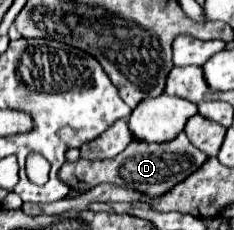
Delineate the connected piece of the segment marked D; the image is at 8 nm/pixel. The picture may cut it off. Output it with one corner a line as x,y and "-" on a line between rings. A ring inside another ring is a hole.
181,133
173,141
167,143
145,143
145,141
131,141
125,151
121,151
113,159
105,161
85,161
79,159
75,163
65,163
59,169
59,179
69,185
71,189
91,189
99,183
113,183
119,187
133,189
147,197
161,197
167,191
173,189
173,185
179,185
185,181
191,173
195,173
203,163
207,161
207,155
199,151
195,145
189,143
187,135
-
75,167
75,171
73,171

